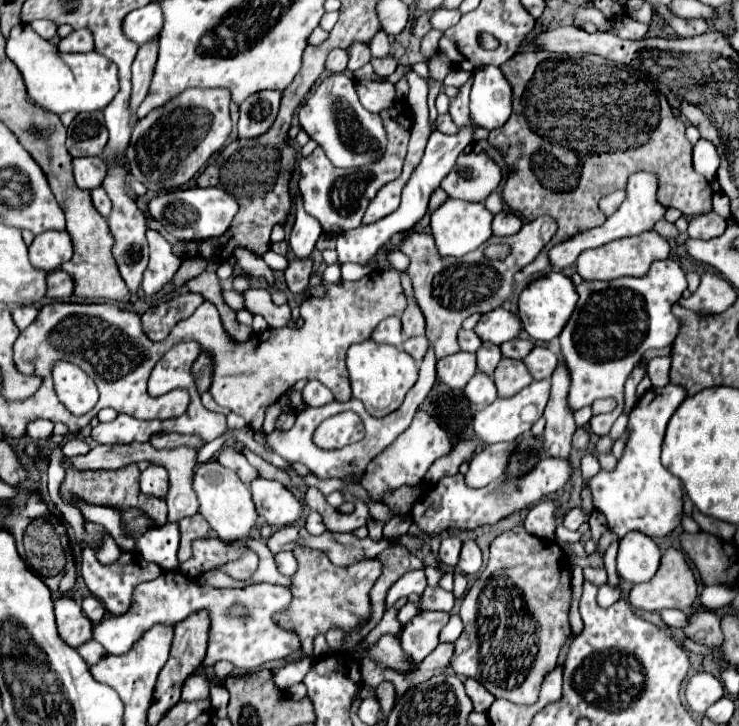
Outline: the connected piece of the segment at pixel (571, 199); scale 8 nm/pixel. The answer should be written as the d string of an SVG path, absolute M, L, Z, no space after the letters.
M548 51L518 53L510 61L506 61L500 69L502 69L504 77L508 79L508 83L512 85L512 89L514 89L514 99L512 99L514 111L512 111L510 119L504 123L504 127L494 129L490 133L490 137L488 137L490 145L502 151L506 165L512 169L510 175L508 175L508 179L506 179L502 199L504 199L504 203L516 215L524 217L526 221L528 219L536 219L538 215L550 215L550 217L554 217L556 223L558 223L558 231L550 239L550 243L560 243L560 241L570 239L572 235L580 233L582 229L592 229L592 227L602 225L606 221L606 215L602 211L598 211L600 197L610 195L612 191L626 187L628 177L632 173L636 173L636 171L650 171L650 173L656 173L658 175L658 203L662 203L664 207L680 209L688 217L696 217L696 215L702 215L702 213L710 213L712 211L712 187L710 187L708 179L704 175L696 173L694 167L692 167L692 145L690 145L690 141L684 135L684 129L686 127L684 127L684 123L680 119L674 117L674 113L672 113L666 97L662 93L658 95L658 85L656 85L654 79L650 79L648 75L644 75L638 69L618 69L618 67L610 65L606 59L596 57L596 55L554 55L554 53L548 53Z

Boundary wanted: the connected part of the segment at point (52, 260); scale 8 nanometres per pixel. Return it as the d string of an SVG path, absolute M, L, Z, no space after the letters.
M46 231L42 235L36 235L28 251L30 263L36 269L50 273L58 269L64 261L72 259L72 239L66 231Z

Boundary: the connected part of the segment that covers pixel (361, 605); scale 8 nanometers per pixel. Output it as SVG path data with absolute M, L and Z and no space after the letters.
M296 547L294 557L298 561L298 569L292 575L292 601L290 605L274 615L274 621L288 631L294 631L302 641L302 651L306 657L312 657L312 643L316 635L326 635L328 629L340 629L344 635L358 631L370 619L370 589L376 579L382 575L382 561L362 561L350 567L336 567L330 559L318 551L308 547Z

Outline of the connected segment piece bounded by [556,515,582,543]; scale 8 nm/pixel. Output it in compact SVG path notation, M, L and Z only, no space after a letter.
M558 515L558 529L556 529L556 537L563 543L576 543L582 539L580 531L570 531L566 527L562 527L562 519L564 515Z

